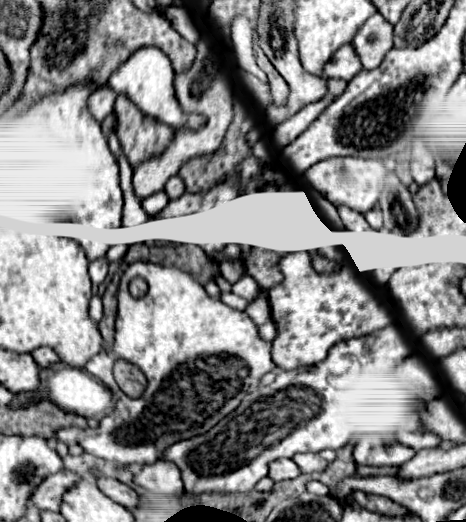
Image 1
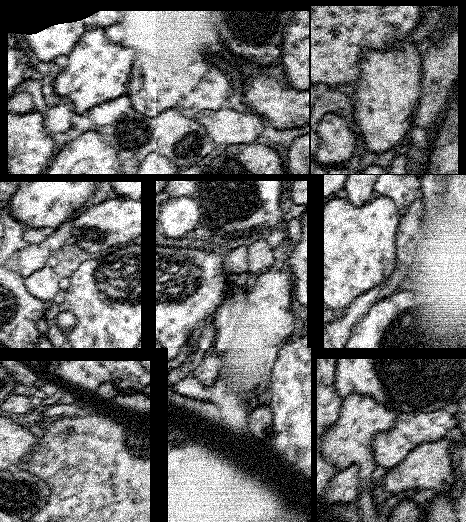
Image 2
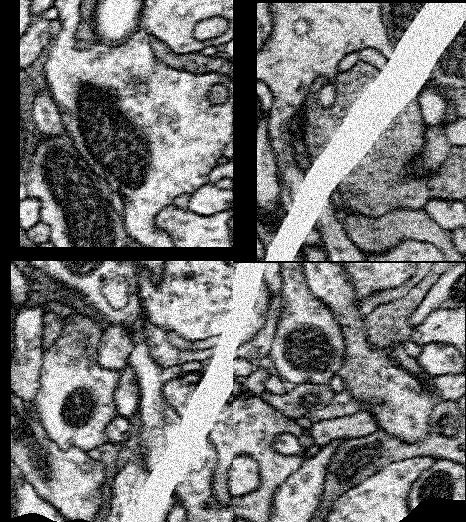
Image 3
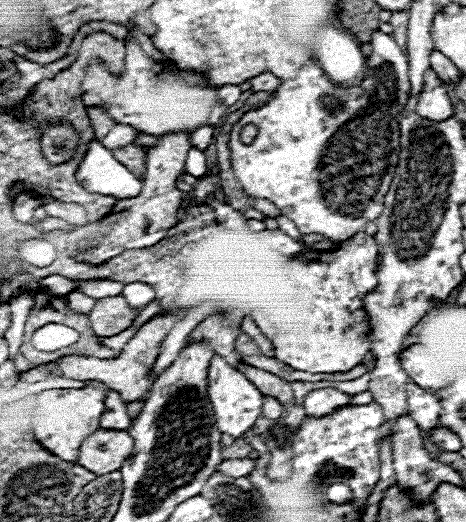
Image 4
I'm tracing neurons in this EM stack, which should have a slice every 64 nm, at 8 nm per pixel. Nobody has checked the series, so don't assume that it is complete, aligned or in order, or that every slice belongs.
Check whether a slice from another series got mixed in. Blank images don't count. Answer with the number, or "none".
2

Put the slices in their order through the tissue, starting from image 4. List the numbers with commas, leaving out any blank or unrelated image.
4, 1, 3

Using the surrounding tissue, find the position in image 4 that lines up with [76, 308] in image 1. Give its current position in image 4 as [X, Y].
[253, 68]

